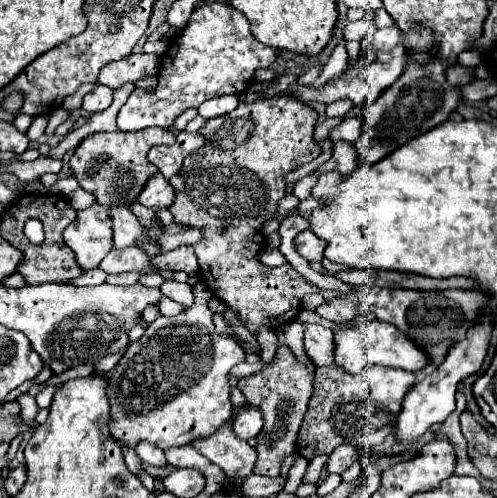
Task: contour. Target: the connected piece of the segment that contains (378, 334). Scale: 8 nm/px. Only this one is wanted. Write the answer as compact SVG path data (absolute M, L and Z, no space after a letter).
M372 320L356 328L342 328L334 332L334 340L336 340L334 364L342 366L350 374L358 374L368 364L380 364L380 366L390 366L390 368L402 368L408 372L418 372L430 362L424 350L420 350L402 330L380 320Z

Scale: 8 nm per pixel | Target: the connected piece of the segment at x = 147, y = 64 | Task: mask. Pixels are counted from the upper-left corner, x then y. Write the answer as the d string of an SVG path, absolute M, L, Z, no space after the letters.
M132 54L124 62L110 62L100 72L98 82L116 90L128 82L138 82L156 74L160 68L160 56L156 54Z

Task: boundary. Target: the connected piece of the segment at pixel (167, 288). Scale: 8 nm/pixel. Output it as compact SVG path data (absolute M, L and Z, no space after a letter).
M162 284L160 292L164 296L168 296L170 300L182 302L184 306L192 306L194 304L194 300L192 300L192 288L186 286L186 284Z

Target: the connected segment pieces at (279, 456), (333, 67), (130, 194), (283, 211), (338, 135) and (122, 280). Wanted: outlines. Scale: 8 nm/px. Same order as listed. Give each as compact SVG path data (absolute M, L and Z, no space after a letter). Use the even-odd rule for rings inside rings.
M278 346L276 356L270 364L266 364L262 370L254 372L248 378L242 378L238 382L238 388L244 392L248 402L256 402L264 414L264 428L256 436L256 452L258 460L254 464L254 474L262 476L280 476L282 460L296 452L296 438L298 430L302 426L302 418L306 414L310 396L312 396L312 380L314 380L316 366L302 364L294 358L292 350L288 346Z
M342 39L334 49L320 76L310 84L311 86L317 88L324 85L346 68L348 54L345 45L346 40Z
M148 128L140 132L102 132L88 136L72 154L70 168L86 192L94 194L96 202L106 208L116 206L132 206L138 200L138 194L146 186L146 182L156 174L156 166L152 166L146 158L148 150L152 146L174 144L176 138L170 130L160 128ZM118 174L118 182L116 182ZM118 184L118 188L116 188Z
M286 194L278 206L278 216L286 216L292 208L296 208L300 204L300 200L294 194Z
M346 116L338 126L330 130L332 140L344 140L344 142L356 142L358 132L362 132L362 118L360 116ZM356 122L356 124L354 124Z
M134 272L134 274L118 274L118 276L108 276L106 284L134 284L138 282L138 278L142 276L142 272ZM134 276L134 278L132 278Z

